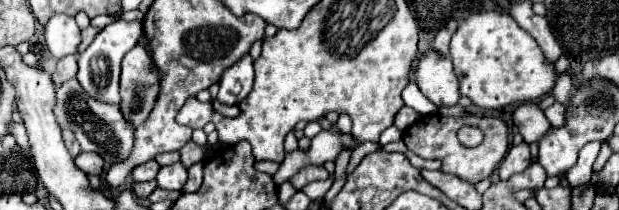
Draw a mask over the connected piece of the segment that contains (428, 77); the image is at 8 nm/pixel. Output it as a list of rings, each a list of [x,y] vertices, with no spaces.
[[[428,50],[418,60],[416,84],[424,92],[424,96],[438,108],[456,106],[460,100],[458,78],[454,76],[450,58],[444,58],[434,50]]]

